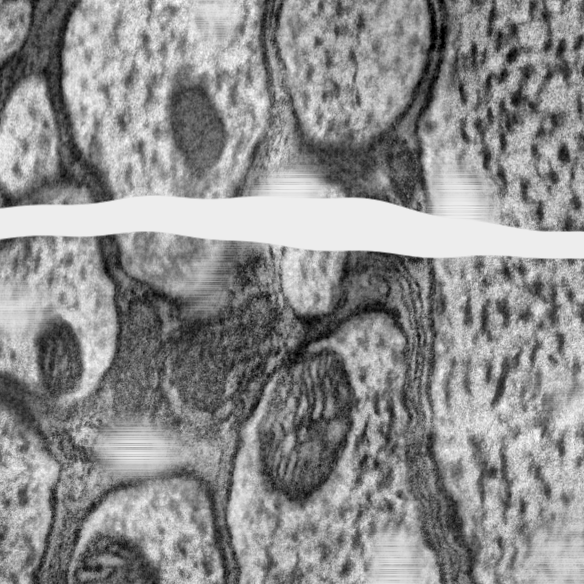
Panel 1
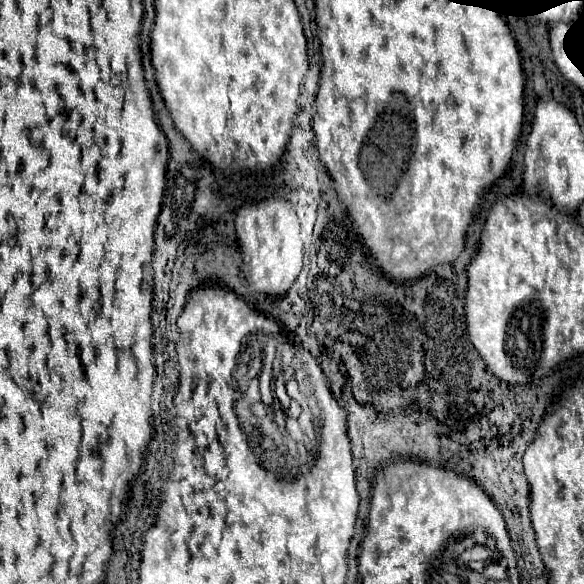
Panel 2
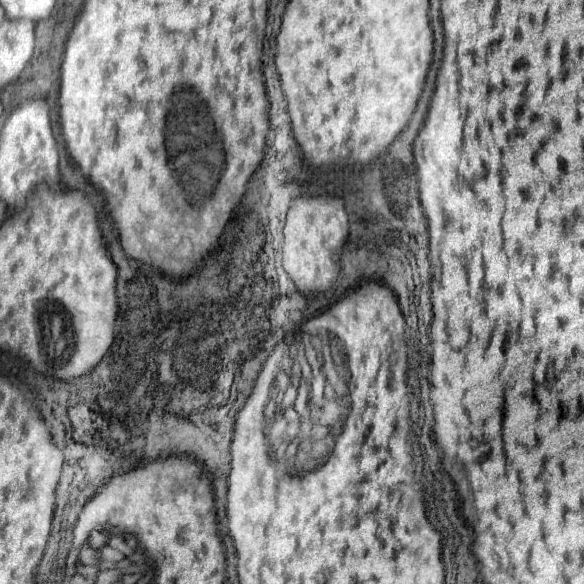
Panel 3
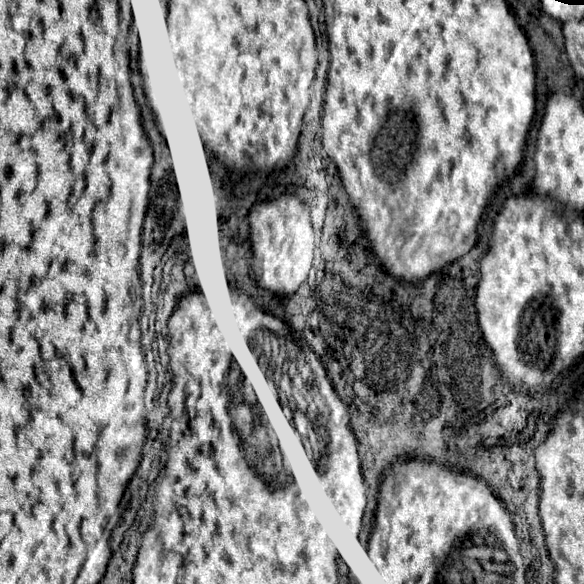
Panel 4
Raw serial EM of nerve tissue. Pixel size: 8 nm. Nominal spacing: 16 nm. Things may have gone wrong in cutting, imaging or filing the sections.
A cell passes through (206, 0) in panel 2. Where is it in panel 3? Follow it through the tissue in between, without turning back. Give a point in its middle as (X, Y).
(356, 45)

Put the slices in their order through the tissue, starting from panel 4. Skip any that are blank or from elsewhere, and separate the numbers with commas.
4, 1, 2, 3

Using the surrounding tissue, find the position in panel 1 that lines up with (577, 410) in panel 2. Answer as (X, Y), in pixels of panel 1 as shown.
(6, 426)

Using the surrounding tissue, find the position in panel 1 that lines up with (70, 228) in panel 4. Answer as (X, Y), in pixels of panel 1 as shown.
(501, 208)

